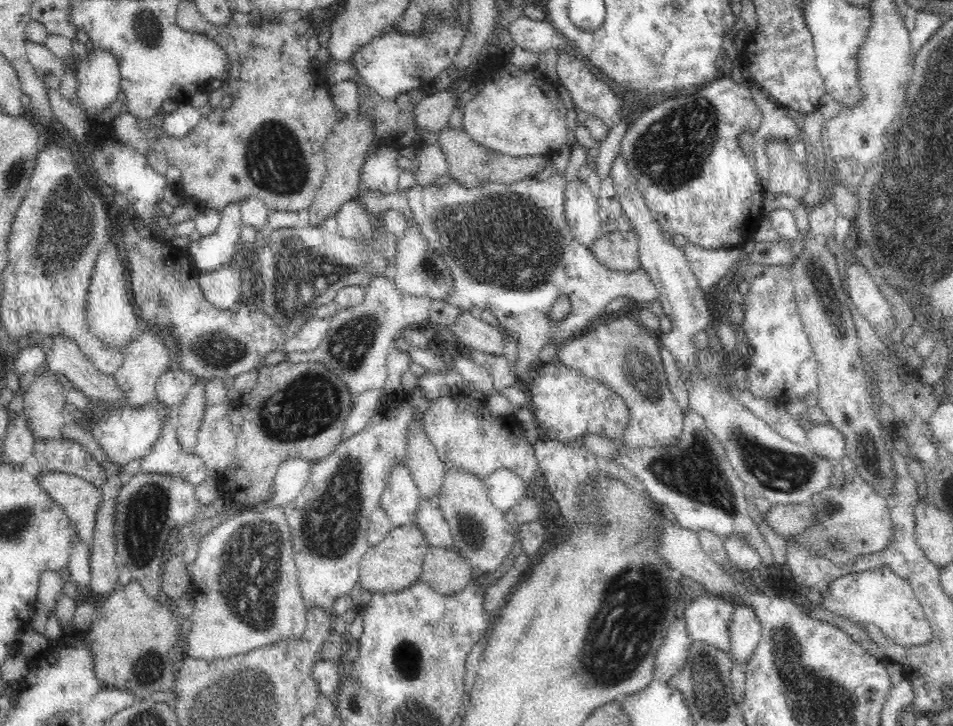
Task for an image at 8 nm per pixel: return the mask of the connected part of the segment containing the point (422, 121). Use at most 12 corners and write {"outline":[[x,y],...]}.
{"outline":[[447,88],[429,94],[413,110],[428,132],[449,126],[458,104]]}

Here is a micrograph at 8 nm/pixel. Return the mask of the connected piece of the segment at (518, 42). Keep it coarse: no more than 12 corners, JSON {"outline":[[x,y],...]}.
{"outline":[[522,16],[510,24],[515,46],[536,55],[573,51],[548,20]]}

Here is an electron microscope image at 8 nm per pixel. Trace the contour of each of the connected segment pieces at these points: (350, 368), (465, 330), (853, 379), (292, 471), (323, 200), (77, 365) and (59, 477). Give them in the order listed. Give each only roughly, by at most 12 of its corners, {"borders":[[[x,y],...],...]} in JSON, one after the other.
{"borders":[[[374,275],[312,352],[352,393],[383,388],[392,341],[425,325],[432,298]],[[473,309],[450,328],[471,350],[504,356],[504,335]],[[820,236],[790,267],[818,406],[884,498],[880,436],[848,293]],[[286,458],[273,498],[249,508],[262,513],[297,500],[315,462]],[[341,115],[324,141],[326,176],[309,211],[322,225],[359,198],[374,121]],[[56,334],[45,368],[70,389],[126,407],[116,379],[71,338]],[[64,472],[36,480],[90,543],[102,487]]]}

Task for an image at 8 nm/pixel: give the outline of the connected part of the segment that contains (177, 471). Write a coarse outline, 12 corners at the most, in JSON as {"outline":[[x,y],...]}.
{"outline":[[164,418],[142,473],[170,475],[195,488],[208,477],[195,454],[181,452],[177,427]]}

